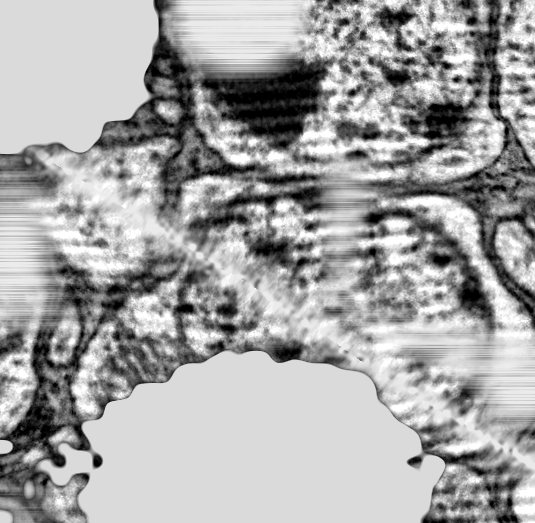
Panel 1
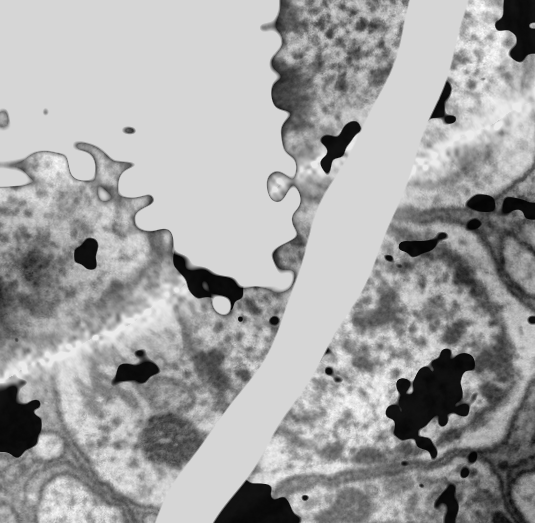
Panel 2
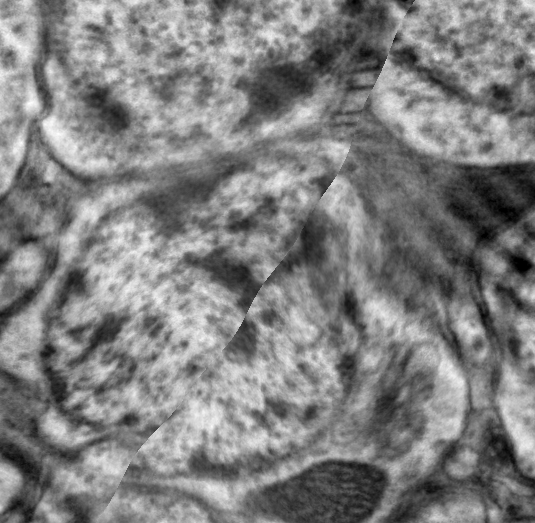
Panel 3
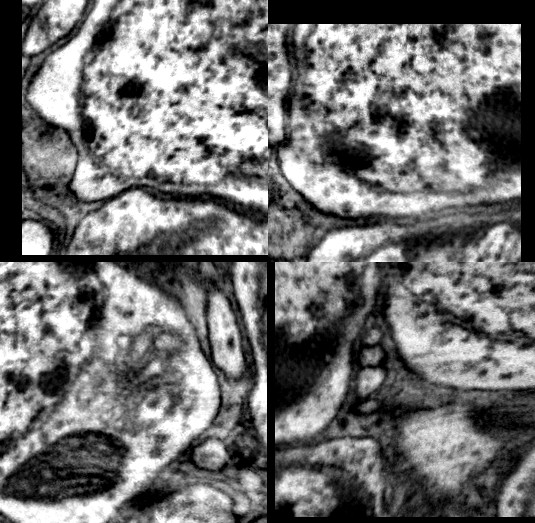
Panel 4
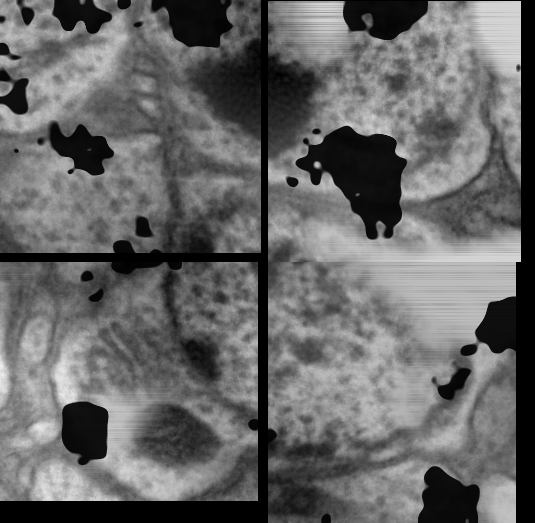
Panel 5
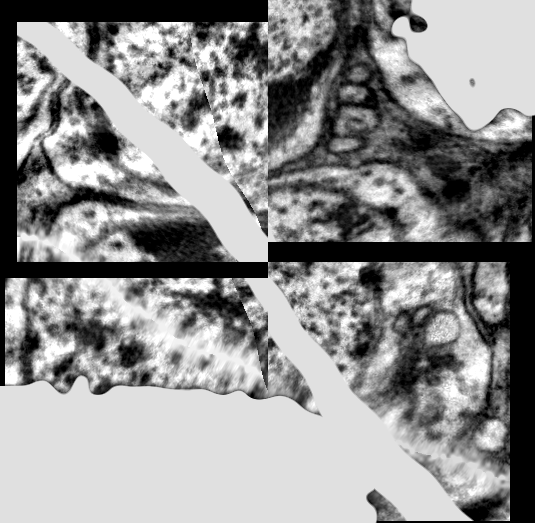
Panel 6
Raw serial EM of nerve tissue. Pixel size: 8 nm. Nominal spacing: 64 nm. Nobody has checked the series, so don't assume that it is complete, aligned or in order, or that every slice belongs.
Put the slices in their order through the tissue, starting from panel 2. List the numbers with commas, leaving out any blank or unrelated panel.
2, 5, 1, 4, 3, 6

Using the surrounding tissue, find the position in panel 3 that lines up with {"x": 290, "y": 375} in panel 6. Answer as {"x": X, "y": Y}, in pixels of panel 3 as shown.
{"x": 295, "y": 385}

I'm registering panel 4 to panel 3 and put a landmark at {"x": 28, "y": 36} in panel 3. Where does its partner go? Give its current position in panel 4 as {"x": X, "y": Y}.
{"x": 280, "y": 80}

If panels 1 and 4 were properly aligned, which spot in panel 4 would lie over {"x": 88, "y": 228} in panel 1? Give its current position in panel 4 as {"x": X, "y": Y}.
{"x": 461, "y": 461}

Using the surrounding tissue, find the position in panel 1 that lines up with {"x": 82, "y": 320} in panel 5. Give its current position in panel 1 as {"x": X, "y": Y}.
{"x": 105, "y": 338}

